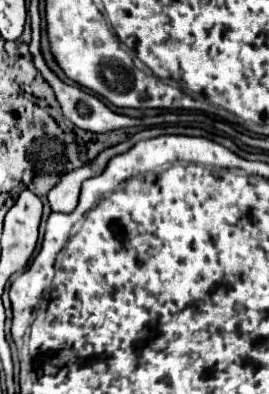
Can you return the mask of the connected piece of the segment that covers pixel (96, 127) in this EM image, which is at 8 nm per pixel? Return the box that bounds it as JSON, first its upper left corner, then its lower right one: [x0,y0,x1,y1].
[32,53,182,133]

